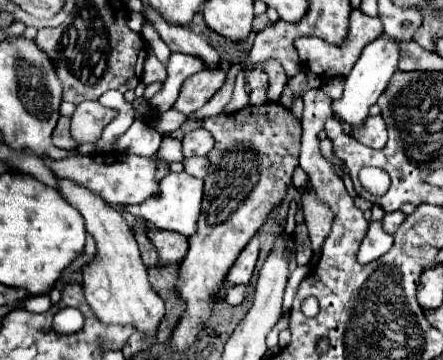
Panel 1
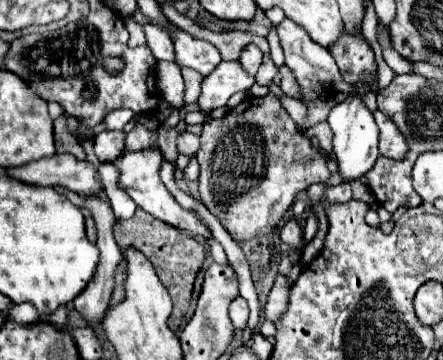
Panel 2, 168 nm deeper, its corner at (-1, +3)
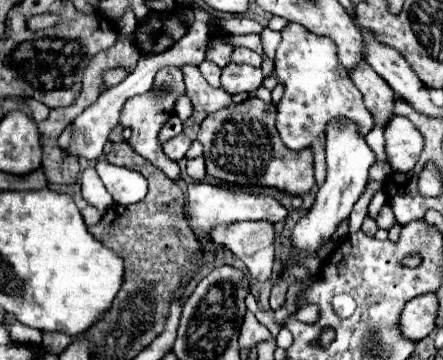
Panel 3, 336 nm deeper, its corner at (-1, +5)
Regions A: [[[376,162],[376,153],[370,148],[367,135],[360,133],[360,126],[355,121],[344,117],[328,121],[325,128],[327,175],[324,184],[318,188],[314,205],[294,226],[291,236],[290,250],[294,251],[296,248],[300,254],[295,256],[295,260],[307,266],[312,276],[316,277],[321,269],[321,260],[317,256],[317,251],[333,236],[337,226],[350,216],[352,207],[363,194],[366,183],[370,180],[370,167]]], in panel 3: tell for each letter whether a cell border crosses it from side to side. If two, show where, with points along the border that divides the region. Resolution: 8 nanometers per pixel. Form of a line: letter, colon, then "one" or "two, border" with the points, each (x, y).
A: one

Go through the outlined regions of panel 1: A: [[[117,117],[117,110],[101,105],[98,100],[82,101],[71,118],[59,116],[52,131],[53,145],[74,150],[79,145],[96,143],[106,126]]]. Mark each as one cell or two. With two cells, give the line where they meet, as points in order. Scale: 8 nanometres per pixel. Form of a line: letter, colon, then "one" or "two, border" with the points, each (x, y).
A: two, border (70, 118), (69, 134), (78, 145)

